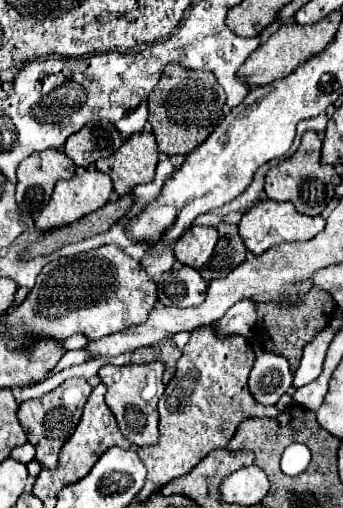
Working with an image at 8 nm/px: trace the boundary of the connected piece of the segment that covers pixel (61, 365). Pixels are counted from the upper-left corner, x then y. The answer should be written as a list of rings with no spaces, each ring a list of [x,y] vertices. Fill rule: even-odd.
[[[67,351],[63,357],[61,357],[61,361],[51,369],[51,373],[47,375],[47,377],[51,377],[55,371],[63,371],[63,369],[67,369],[67,367],[71,367],[71,365],[75,365],[75,363],[83,363],[83,361],[87,361],[89,357],[87,357],[87,353],[83,353],[83,351]]]

